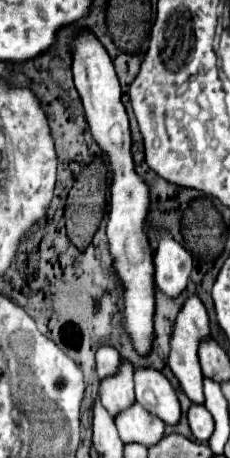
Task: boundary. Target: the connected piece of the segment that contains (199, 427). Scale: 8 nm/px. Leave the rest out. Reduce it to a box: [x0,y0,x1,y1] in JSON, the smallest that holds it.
[188,404,214,442]

